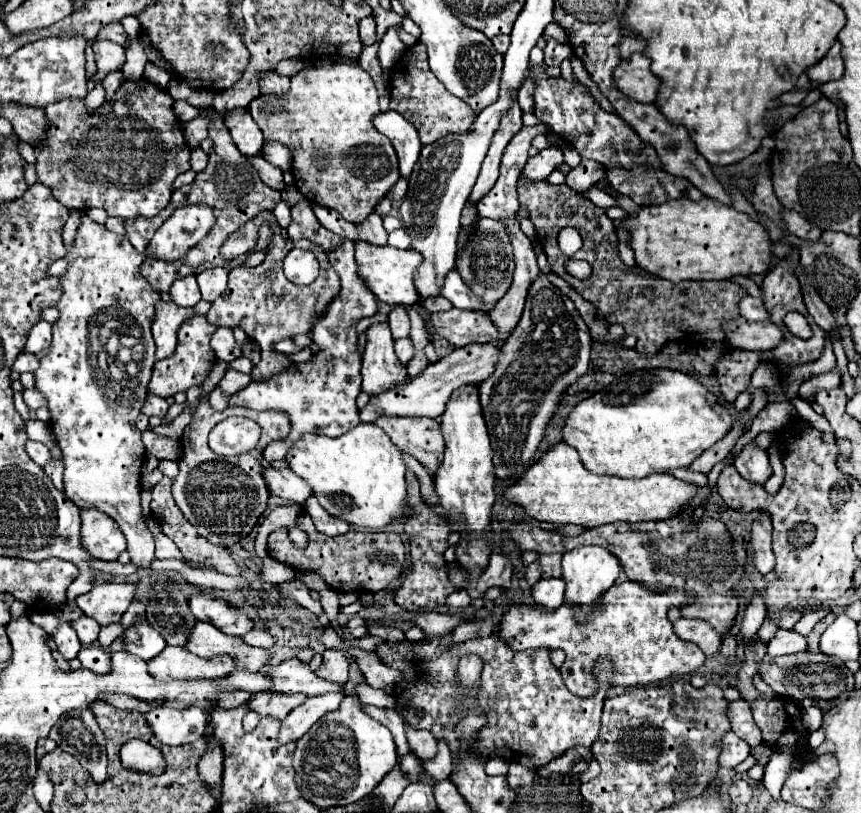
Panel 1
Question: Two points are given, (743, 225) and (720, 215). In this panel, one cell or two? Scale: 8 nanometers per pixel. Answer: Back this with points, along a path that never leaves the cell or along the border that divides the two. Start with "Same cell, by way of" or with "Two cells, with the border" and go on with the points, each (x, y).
Same cell, by way of (732, 222)

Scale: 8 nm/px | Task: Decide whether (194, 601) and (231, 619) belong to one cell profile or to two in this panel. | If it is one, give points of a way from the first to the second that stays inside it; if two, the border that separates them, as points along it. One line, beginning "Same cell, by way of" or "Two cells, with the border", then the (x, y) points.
Same cell, by way of (212, 608)

